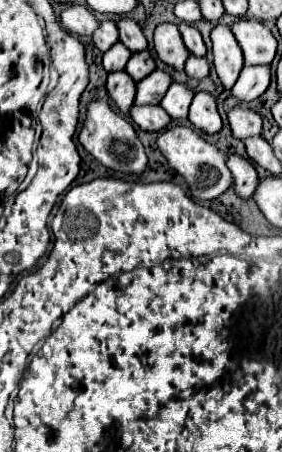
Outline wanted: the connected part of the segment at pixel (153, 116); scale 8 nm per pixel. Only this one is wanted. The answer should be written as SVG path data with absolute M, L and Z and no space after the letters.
M132 106L130 118L146 132L160 132L170 122L170 116L160 106Z

